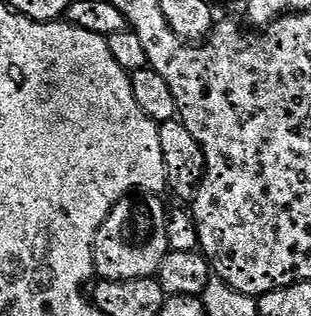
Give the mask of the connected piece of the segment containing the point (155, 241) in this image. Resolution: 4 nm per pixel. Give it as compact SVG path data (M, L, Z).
M127 196L120 199L112 208L112 212L104 220L104 224L98 229L98 235L94 241L94 272L99 279L108 282L123 282L124 280L140 280L152 278L157 275L164 256L170 253L166 235L167 207L162 207L163 199L158 196Z

